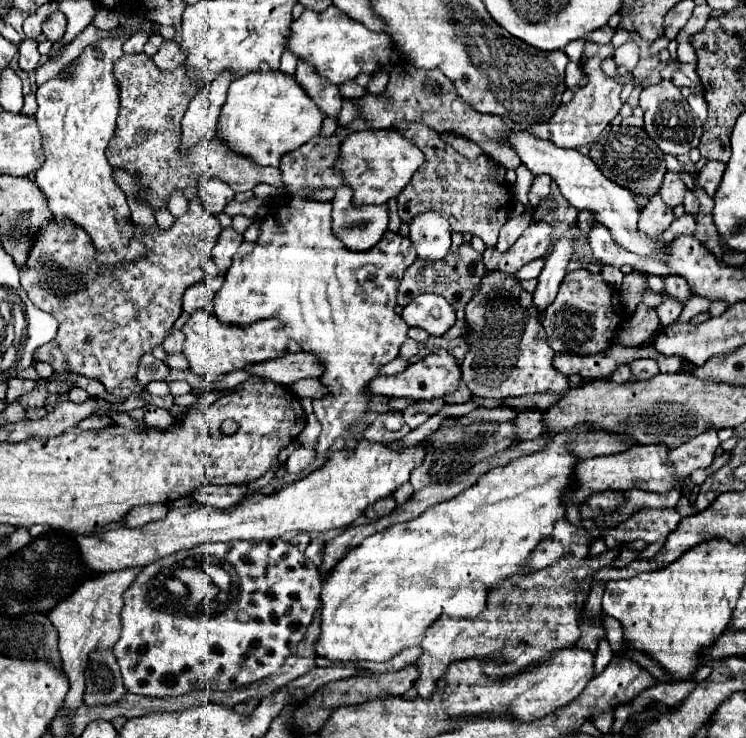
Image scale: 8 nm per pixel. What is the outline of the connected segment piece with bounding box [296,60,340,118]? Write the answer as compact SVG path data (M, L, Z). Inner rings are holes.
M298 60L296 78L304 86L308 96L316 102L316 106L324 112L324 116L338 118L340 92L336 88L336 84L328 84L328 80L324 80L322 76L316 76L316 72L312 72L312 68L308 68L308 64L304 64L304 60Z

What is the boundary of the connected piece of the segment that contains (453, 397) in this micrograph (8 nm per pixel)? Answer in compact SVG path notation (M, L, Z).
M462 380L460 386L458 386L458 390L456 390L454 394L444 396L444 402L448 402L448 404L452 404L452 402L466 402L466 400L470 400L470 398L472 398L472 392L468 390L468 386L466 386L464 380Z

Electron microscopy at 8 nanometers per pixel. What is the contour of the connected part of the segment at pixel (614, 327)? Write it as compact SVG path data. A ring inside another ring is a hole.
M580 268L566 274L556 300L542 312L542 326L546 330L548 344L556 352L596 354L612 344L622 318L624 306L620 302L620 294L608 286L600 274Z

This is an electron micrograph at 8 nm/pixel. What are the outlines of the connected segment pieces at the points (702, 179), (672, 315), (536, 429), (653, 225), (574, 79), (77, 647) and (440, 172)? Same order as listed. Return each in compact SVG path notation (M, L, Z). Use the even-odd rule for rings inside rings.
M708 162L700 172L698 172L698 184L706 190L706 194L710 198L714 198L716 190L718 190L718 184L722 180L722 172L724 172L724 164L722 162Z
M666 294L666 298L664 298L664 304L660 304L660 308L658 308L658 316L660 316L660 322L662 324L670 324L670 322L674 322L678 316L680 316L680 312L682 312L682 302L678 302L678 300L672 300L672 296L668 296Z
M538 408L524 410L516 416L514 424L518 426L518 440L534 440L544 434L544 420Z
M656 194L650 198L648 206L642 210L638 228L646 236L660 236L664 232L664 228L668 228L668 224L672 224L674 218L676 218L674 210L668 208L668 204L664 204L664 200L660 200L660 194Z
M570 62L568 68L566 68L566 86L568 86L570 90L574 90L574 88L578 86L580 78L582 78L582 68L580 68L580 64Z
M124 568L120 572L102 574L98 578L86 580L72 596L60 602L50 614L50 622L58 630L60 642L58 650L62 656L64 672L70 678L70 690L64 700L64 714L72 714L80 708L84 696L84 670L88 666L88 656L94 650L112 650L116 640L120 638L120 610L122 610L122 594L132 586L134 578L142 572L142 568Z
M398 122L394 124L406 138L416 140L416 146L424 152L426 162L418 168L410 186L406 186L398 196L398 214L402 222L410 222L416 214L426 210L440 210L450 220L451 232L472 234L484 240L486 246L494 246L498 240L498 230L506 222L510 212L510 188L504 180L506 168L496 164L490 156L482 154L476 160L460 156L452 146L442 142L440 134L424 124ZM508 208L508 210L506 210Z

